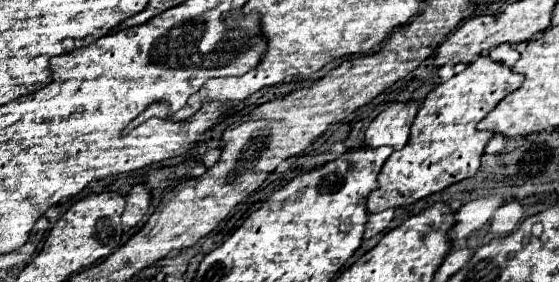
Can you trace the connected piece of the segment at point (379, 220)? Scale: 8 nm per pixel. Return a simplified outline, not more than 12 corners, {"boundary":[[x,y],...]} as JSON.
{"boundary":[[393,208],[369,214],[365,238],[383,232],[393,220]]}

